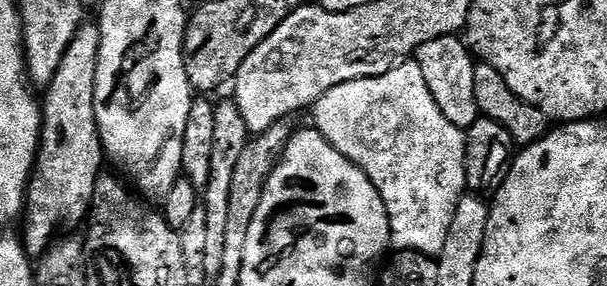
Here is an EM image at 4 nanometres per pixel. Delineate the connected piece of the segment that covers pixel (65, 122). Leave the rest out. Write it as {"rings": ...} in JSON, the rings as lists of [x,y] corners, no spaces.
{"rings":[[[83,22],[76,30],[72,42],[68,42],[68,50],[64,50],[64,58],[60,58],[60,66],[52,78],[52,82],[45,85],[46,101],[41,101],[42,136],[38,140],[38,157],[34,159],[34,171],[30,173],[30,182],[26,186],[26,203],[24,215],[21,217],[22,232],[20,239],[26,255],[37,258],[54,243],[59,235],[58,227],[65,220],[87,219],[92,202],[92,194],[96,190],[96,182],[103,175],[104,153],[102,139],[98,133],[96,122],[96,66],[100,54],[100,30],[97,23]]]}

